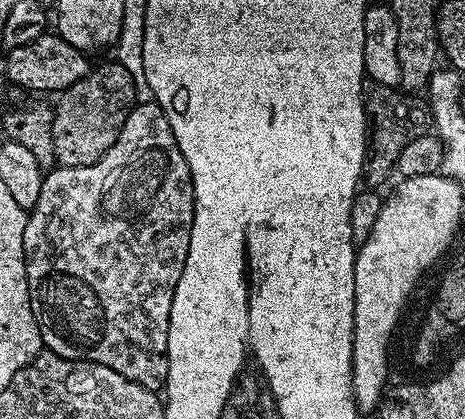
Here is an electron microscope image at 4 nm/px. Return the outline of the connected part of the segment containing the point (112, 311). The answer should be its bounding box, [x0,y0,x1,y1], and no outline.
[24,101,194,393]

